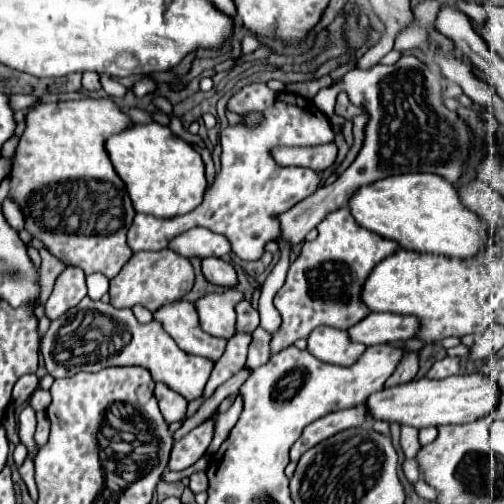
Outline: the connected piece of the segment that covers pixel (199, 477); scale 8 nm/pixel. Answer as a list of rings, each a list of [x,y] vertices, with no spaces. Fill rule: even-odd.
[[[201,471],[201,473],[193,473],[191,475],[191,483],[189,483],[189,489],[193,491],[193,495],[201,493],[201,491],[207,491],[207,475]]]

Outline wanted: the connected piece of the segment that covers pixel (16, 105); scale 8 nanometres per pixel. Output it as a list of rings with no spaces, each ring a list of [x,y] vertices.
[[[11,95],[11,105],[17,113],[19,111],[31,111],[33,103],[37,103],[35,95]]]

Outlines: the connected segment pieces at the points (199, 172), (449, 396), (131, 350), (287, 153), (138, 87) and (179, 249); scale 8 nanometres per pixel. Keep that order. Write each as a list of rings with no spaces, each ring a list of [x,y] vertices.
[[[157,121],[133,125],[127,131],[113,135],[105,143],[117,175],[125,181],[137,213],[147,213],[159,219],[171,219],[191,213],[201,205],[207,179],[201,155],[167,125]]]
[[[469,373],[455,375],[445,379],[419,379],[411,383],[403,383],[399,387],[377,391],[367,407],[373,419],[385,419],[389,423],[413,425],[417,429],[423,427],[439,427],[447,423],[471,423],[485,415],[489,415],[501,401],[501,389],[485,375],[485,373]]]
[[[83,297],[71,311],[51,323],[49,331],[43,335],[41,353],[45,357],[47,373],[53,379],[73,377],[81,371],[97,373],[105,367],[117,365],[141,365],[151,371],[153,381],[167,383],[187,401],[203,397],[205,383],[209,381],[213,369],[209,359],[181,351],[159,321],[139,323],[131,309],[117,309],[89,297]]]
[[[323,143],[315,147],[276,147],[273,149],[273,158],[281,166],[311,167],[311,169],[327,169],[333,165],[337,157],[335,143]]]
[[[141,79],[141,81],[137,81],[137,83],[131,87],[131,92],[137,98],[142,98],[146,94],[152,94],[153,89],[155,89],[155,81],[151,81],[151,79]]]
[[[193,227],[191,231],[185,231],[173,237],[169,243],[169,249],[179,255],[185,255],[187,259],[191,257],[205,259],[205,257],[227,255],[231,251],[231,245],[221,235],[215,235],[203,227]]]

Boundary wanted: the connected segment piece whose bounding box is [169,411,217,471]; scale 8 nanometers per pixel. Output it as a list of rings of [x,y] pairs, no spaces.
[[[217,411],[207,421],[203,421],[199,427],[189,431],[179,443],[173,445],[171,461],[169,461],[171,471],[183,471],[207,451],[213,439],[213,431],[215,431],[215,419],[217,419]]]

